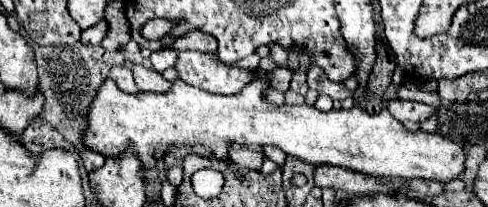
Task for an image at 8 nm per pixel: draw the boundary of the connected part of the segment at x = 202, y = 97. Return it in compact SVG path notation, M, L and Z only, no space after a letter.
M258 69L256 81L248 83L240 93L226 95L226 97L190 87L182 79L174 81L174 89L170 93L130 95L120 91L112 79L106 79L104 85L100 85L100 93L96 93L96 101L92 101L92 109L88 109L88 129L84 129L84 147L100 151L104 157L118 157L118 153L122 153L126 145L136 145L136 151L146 169L152 169L156 165L154 159L156 147L164 151L168 145L180 147L196 139L196 143L210 147L218 159L228 159L227 143L246 143L246 145L260 145L260 147L276 145L284 153L296 155L312 165L338 165L372 177L400 177L404 181L418 177L418 179L448 183L458 179L464 173L466 153L460 143L448 137L440 137L440 133L406 129L400 121L396 121L390 115L388 107L384 107L378 115L368 115L362 107L352 107L348 111L332 109L324 113L310 105L274 105L264 99L268 87L270 87L270 77L264 69Z

